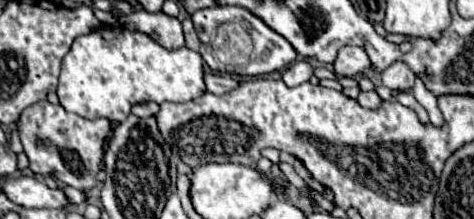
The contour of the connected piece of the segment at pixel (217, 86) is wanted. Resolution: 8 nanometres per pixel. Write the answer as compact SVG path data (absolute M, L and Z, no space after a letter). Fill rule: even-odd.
M205 72L205 86L207 86L207 92L211 92L211 94L225 94L227 90L235 88L237 82L233 78L229 78L229 76Z

